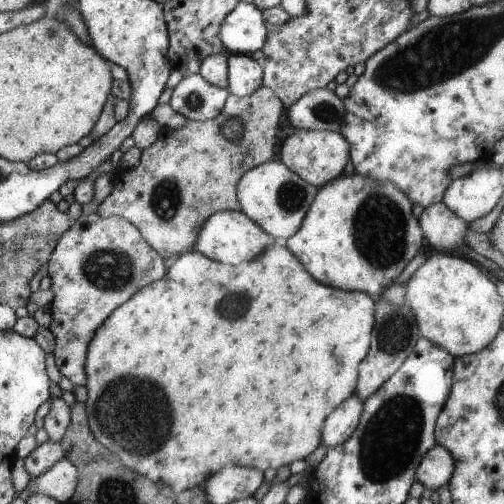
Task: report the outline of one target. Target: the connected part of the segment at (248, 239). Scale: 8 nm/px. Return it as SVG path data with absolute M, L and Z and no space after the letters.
M241 210L218 211L200 228L196 244L192 246L191 250L202 252L204 256L211 257L215 261L237 265L255 259L274 242L274 239L274 236L264 232L260 225L256 224L254 220L250 220Z

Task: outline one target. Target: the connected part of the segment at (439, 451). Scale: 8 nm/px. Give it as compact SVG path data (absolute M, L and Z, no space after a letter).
M438 443L431 448L424 456L416 470L416 481L421 482L425 488L436 490L443 484L450 482L452 474L455 472L455 460L448 448L440 446Z

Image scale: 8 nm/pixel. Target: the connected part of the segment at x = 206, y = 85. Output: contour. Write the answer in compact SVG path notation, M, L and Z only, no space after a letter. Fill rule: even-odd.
M200 73L183 78L174 88L169 105L187 120L204 122L223 111L230 92L218 88Z

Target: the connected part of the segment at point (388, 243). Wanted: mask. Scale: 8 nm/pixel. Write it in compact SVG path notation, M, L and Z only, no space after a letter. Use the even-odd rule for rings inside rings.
M356 173L352 176L342 174L319 187L319 194L308 208L303 226L285 241L287 247L308 266L308 272L312 272L312 276L316 276L322 284L381 296L422 248L424 238L420 225L418 218L412 214L412 201L396 184Z

